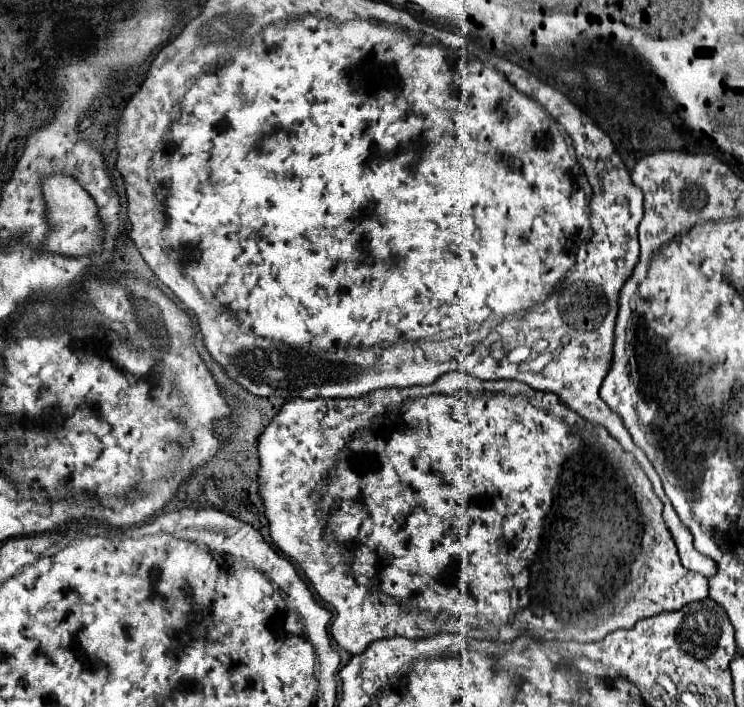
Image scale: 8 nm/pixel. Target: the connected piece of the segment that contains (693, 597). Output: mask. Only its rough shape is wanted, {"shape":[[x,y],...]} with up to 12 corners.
{"shape":[[685,570],[685,604],[709,596],[709,578]]}

